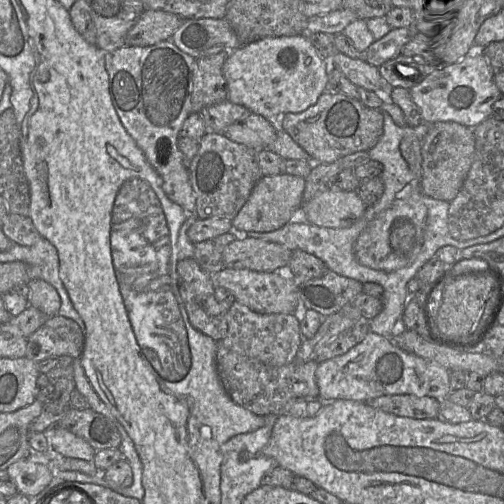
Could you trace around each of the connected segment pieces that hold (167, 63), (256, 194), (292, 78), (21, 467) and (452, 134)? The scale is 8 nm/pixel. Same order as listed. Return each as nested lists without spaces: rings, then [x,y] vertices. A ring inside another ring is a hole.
[[[170,39],[152,46],[124,45],[105,53],[110,95],[122,125],[161,176],[167,197],[186,213],[195,213],[196,197],[178,139],[184,121],[192,113],[196,63],[197,59],[181,51]]]
[[[290,174],[263,176],[253,188],[247,202],[231,221],[233,230],[237,233],[271,232],[301,216],[305,186],[306,178],[300,176]]]
[[[310,35],[266,37],[230,51],[223,67],[227,82],[227,100],[242,105],[252,113],[273,122],[287,113],[300,113],[314,105],[328,88],[330,63],[323,59],[311,42]]]
[[[34,457],[23,458],[7,468],[17,492],[33,499],[43,492],[53,478],[54,470]]]
[[[453,121],[430,124],[421,142],[420,191],[433,199],[451,202],[459,193],[474,159],[472,129]]]

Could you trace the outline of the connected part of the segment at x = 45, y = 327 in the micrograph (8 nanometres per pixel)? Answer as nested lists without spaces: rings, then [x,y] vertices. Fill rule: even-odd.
[[[55,315],[27,338],[25,358],[35,363],[46,358],[70,356],[80,358],[84,350],[84,333],[72,319]]]

